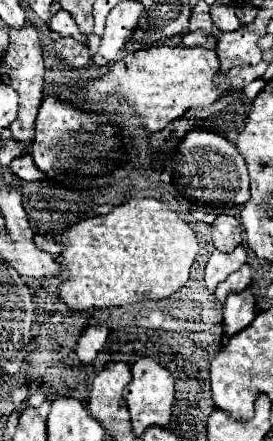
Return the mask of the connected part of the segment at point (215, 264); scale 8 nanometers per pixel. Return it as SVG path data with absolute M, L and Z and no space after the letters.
M236 247L232 253L220 253L220 251L214 251L212 257L208 259L206 263L206 273L204 273L204 281L206 281L206 287L208 291L214 293L216 285L220 281L224 281L230 273L238 271L238 267L242 267L246 263L246 251L244 247Z

